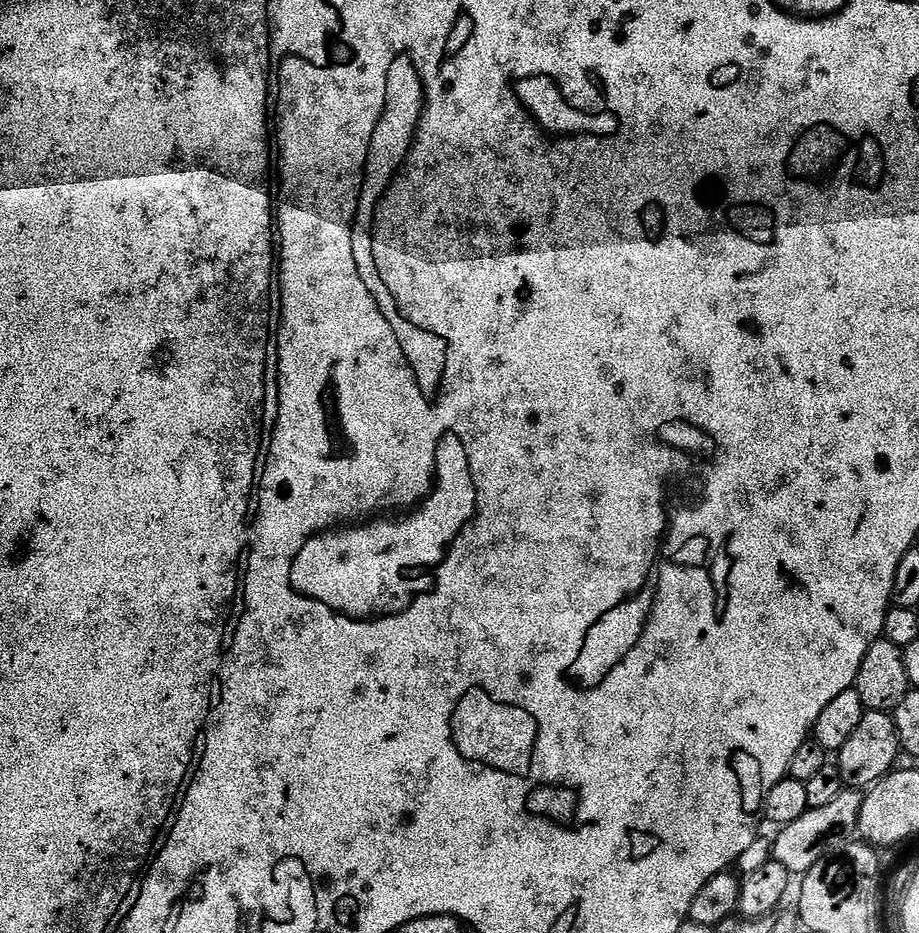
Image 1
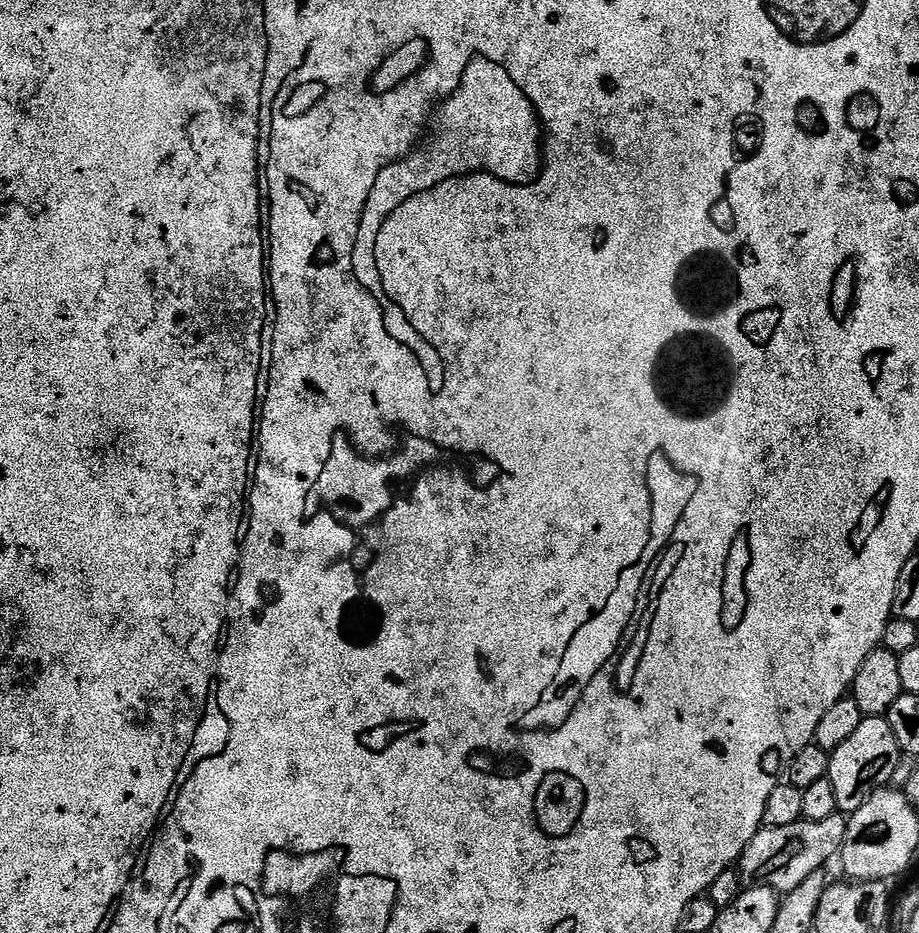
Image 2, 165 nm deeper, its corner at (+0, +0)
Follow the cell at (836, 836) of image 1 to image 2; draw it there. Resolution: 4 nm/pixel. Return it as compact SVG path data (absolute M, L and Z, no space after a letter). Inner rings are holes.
M840 814L822 818L822 822L810 822L801 818L790 826L761 827L760 833L748 843L741 854L738 871L745 881L753 885L770 887L779 894L789 892L805 878L810 878L810 874L821 871L827 860L835 861L839 857L847 829L847 819Z

